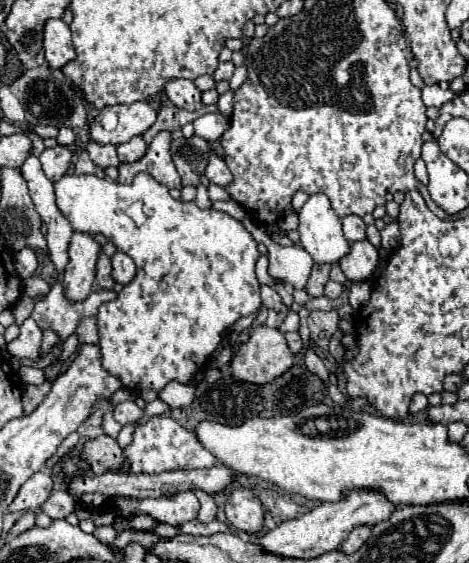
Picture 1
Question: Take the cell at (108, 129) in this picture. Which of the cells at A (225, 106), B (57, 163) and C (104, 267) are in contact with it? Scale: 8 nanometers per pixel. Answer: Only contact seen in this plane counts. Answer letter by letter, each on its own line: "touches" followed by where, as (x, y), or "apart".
A: apart
B: apart
C: apart

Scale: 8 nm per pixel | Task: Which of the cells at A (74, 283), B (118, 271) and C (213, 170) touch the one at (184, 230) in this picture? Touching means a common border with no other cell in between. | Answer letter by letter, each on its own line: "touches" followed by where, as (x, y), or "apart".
A: touches (84, 232)
B: touches (133, 262)
C: apart

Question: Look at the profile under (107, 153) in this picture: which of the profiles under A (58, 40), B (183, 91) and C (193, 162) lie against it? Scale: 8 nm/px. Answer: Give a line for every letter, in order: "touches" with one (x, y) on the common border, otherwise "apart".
A: apart
B: apart
C: apart

